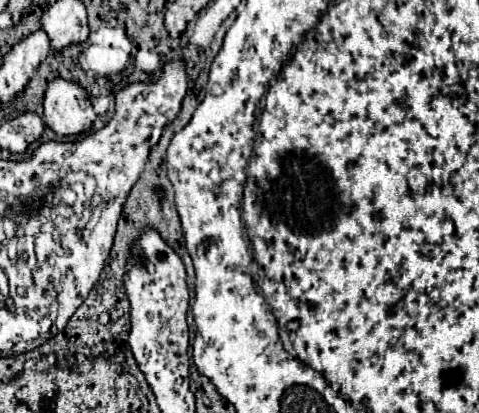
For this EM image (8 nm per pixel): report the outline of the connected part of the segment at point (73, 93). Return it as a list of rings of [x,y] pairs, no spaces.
[[[55,78],[45,92],[45,124],[59,136],[73,136],[87,132],[95,122],[95,112],[87,90],[75,82]]]

